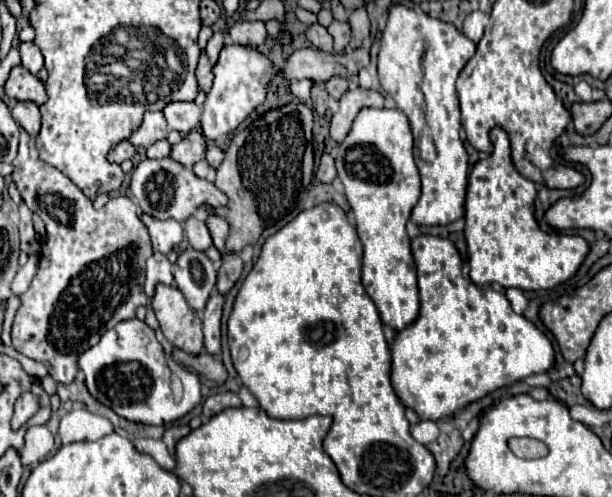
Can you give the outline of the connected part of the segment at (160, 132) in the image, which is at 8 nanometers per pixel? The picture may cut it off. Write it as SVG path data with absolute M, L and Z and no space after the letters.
M147 111L145 113L145 119L143 119L143 125L129 137L129 141L135 145L135 147L151 147L153 143L161 141L161 139L167 139L169 135L169 129L167 129L167 121L163 117L161 111Z

